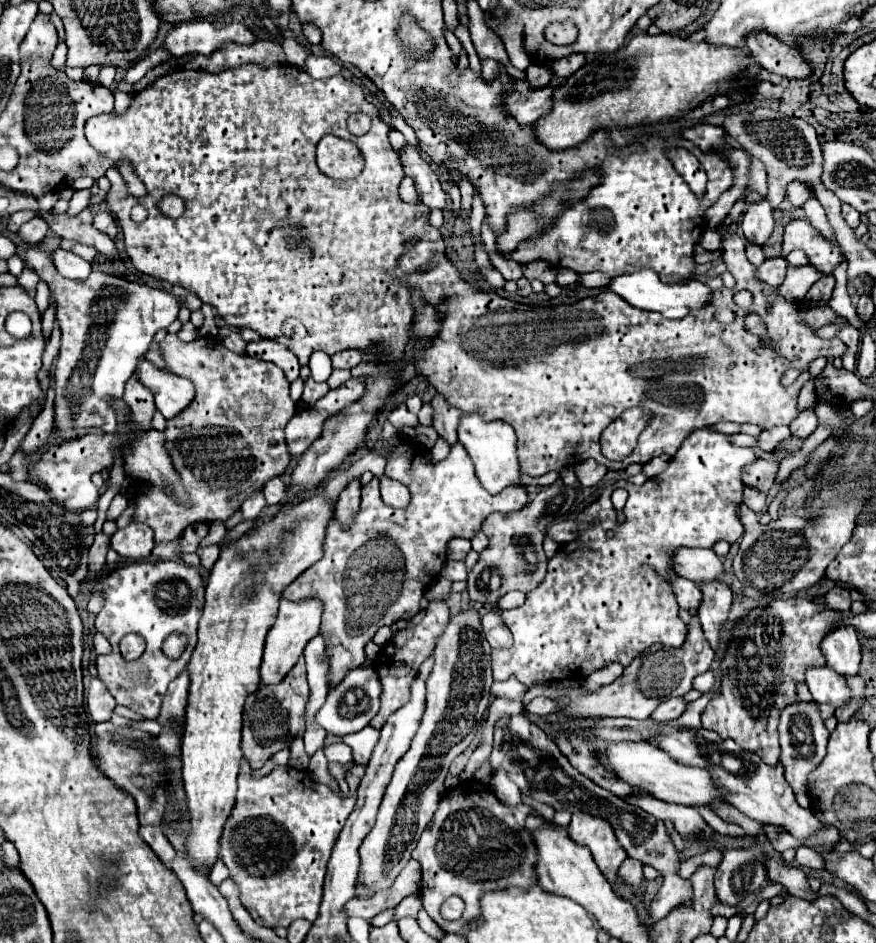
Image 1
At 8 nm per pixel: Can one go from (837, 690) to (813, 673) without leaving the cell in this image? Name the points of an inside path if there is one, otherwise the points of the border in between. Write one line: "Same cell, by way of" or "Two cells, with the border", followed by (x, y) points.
Same cell, by way of (837, 683)

